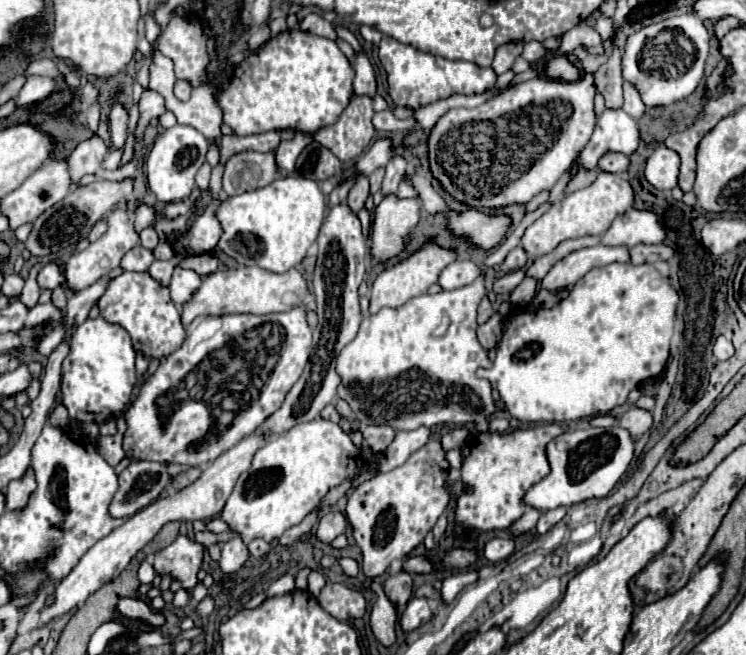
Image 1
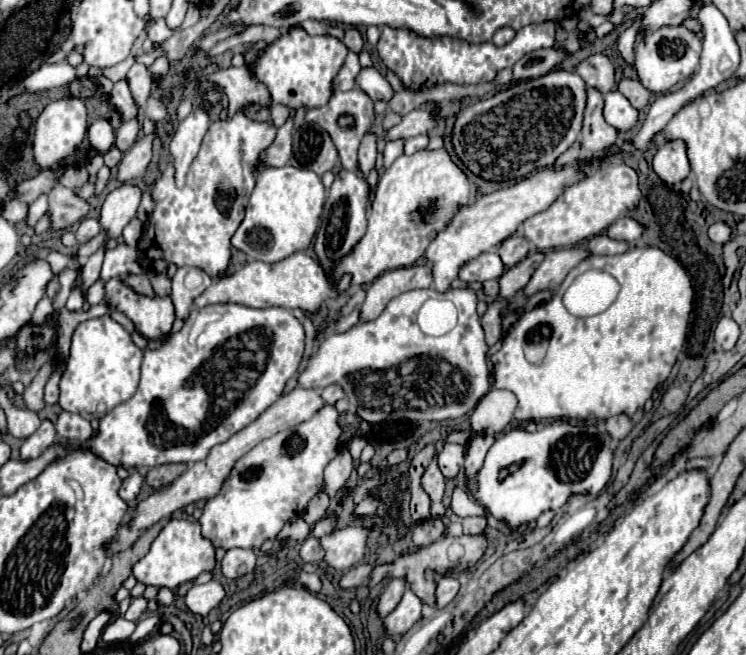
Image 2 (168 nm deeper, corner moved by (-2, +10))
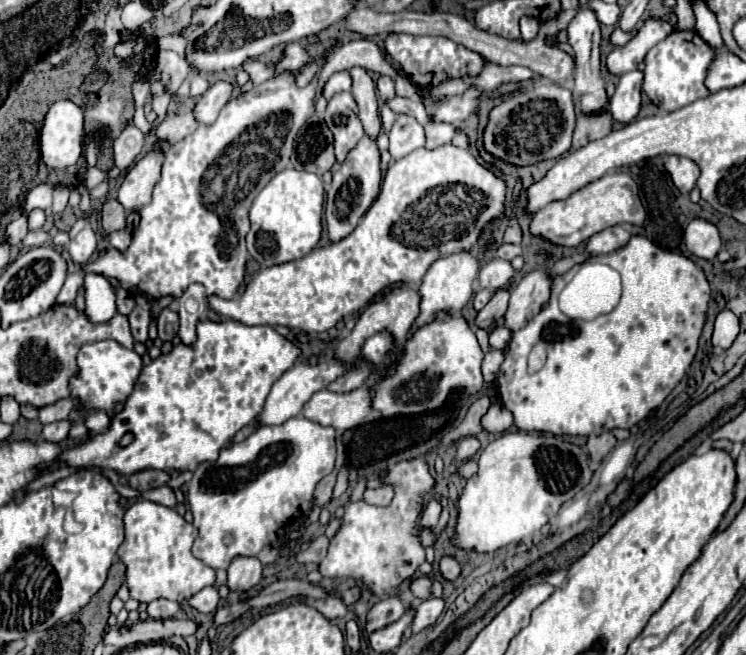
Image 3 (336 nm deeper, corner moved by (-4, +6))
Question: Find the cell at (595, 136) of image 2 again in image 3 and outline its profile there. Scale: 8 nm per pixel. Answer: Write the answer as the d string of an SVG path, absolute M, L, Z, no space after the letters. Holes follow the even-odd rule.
M578 9L574 19L568 23L568 43L574 51L574 103L578 111L584 113L600 113L606 107L606 91L604 81L600 77L600 23L596 19L596 13L590 9Z

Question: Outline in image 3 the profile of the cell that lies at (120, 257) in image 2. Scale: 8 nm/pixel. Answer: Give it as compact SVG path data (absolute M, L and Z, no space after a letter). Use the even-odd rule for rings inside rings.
M120 229L120 231L114 231L114 233L108 233L108 243L120 251L124 251L128 245L130 245L130 231L128 229Z

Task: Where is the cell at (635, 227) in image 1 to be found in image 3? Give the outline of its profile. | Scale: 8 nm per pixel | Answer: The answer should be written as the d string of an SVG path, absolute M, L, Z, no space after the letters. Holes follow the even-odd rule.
M614 225L610 229L604 229L602 233L596 233L594 237L590 237L590 241L586 243L586 253L590 255L602 255L602 253L612 253L618 247L626 245L630 239L630 233L622 227L622 225Z

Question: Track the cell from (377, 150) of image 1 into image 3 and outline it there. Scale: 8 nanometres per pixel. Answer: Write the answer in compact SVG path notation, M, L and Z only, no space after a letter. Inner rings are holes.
M470 87L462 95L450 97L444 103L434 102L430 98L424 98L423 103L434 121L458 123L468 119L476 111L480 99L482 99L482 89Z

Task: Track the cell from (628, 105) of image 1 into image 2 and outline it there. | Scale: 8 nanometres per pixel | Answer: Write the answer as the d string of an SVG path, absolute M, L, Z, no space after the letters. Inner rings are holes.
M628 27L620 37L618 37L618 43L616 43L616 49L618 53L622 55L622 61L626 67L632 69L634 65L634 39L636 39L636 27Z

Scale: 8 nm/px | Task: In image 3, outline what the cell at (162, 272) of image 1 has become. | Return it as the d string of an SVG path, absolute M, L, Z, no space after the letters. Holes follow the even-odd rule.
M166 307L156 319L156 327L158 327L158 337L162 341L174 341L178 333L178 313Z

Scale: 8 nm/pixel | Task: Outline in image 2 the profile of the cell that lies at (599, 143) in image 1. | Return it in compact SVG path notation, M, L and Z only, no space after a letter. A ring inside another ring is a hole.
M610 91L604 95L604 119L620 133L628 133L638 121L638 111L620 91Z

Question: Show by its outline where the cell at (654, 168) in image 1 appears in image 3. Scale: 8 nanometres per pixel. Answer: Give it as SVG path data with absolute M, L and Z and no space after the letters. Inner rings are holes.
M680 155L666 157L666 171L672 175L672 181L680 193L690 193L700 175L698 165L692 159L680 157Z

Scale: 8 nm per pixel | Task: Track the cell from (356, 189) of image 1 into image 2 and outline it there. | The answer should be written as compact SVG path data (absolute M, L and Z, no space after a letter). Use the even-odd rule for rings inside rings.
M366 133L360 151L358 151L358 169L364 173L364 177L368 177L368 173L374 169L376 163L376 135Z

